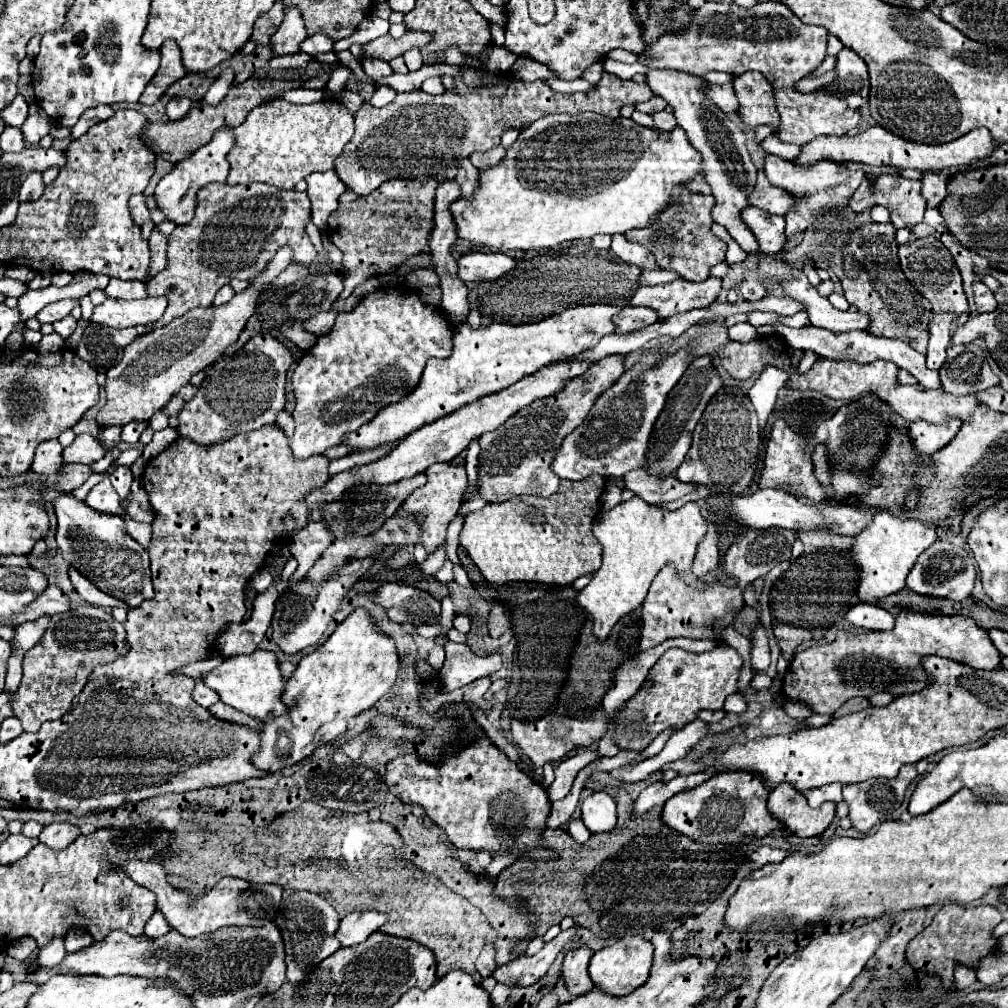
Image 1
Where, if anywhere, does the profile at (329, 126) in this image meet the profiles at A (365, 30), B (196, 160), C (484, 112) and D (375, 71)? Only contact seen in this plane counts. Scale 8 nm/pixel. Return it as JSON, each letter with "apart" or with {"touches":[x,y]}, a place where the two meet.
{"A":"apart","B":{"touches":[227,154]},"C":{"touches":[347,142]},"D":"apart"}

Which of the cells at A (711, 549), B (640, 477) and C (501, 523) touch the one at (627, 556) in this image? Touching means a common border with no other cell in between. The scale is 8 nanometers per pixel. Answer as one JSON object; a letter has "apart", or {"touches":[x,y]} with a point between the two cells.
{"A":{"touches":[696,551]},"B":{"touches":[643,499]},"C":{"touches":[598,542]}}

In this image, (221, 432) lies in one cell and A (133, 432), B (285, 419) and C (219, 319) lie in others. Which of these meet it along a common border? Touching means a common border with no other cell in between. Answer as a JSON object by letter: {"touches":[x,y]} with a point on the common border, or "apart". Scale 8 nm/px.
{"A":"apart","B":{"touches":[277,414]},"C":{"touches":[213,363]}}

